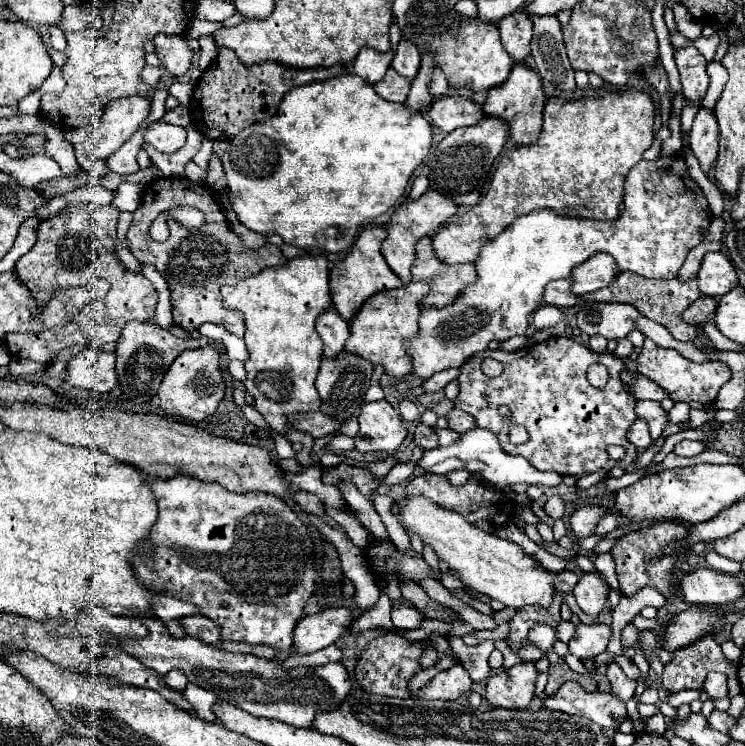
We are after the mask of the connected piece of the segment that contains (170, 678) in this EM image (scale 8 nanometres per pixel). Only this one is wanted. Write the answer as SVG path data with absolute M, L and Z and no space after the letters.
M169 671L169 675L165 675L165 683L177 691L183 691L187 685L187 679L183 671Z

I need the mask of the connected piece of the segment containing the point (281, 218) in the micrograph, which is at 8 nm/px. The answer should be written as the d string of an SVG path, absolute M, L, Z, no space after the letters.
M339 75L339 77L331 77L327 81L301 85L301 87L295 87L293 91L289 91L279 105L277 115L273 115L271 119L267 119L263 123L251 125L249 129L241 131L237 137L231 139L231 145L221 161L223 161L225 175L227 175L227 189L231 191L231 197L233 197L233 211L237 213L237 219L247 229L257 231L257 233L277 233L283 237L285 243L301 247L301 249L319 249L321 253L325 253L325 251L341 253L353 245L359 229L365 223L383 215L387 209L391 209L399 201L399 197L405 193L405 187L407 187L413 171L419 167L419 163L429 153L431 141L433 141L433 127L421 111L413 111L413 109L403 107L401 103L391 103L391 101L381 99L375 93L373 85L363 81L359 75Z

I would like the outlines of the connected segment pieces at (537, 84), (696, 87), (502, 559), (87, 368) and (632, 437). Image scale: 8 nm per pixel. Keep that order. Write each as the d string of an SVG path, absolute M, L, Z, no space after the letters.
M521 63L521 67L513 67L513 71L509 73L505 83L501 83L495 89L489 89L483 111L485 111L485 115L507 121L511 127L511 139L517 145L529 145L529 143L535 143L541 133L545 101L547 101L547 97L543 93L541 77L535 71L531 71L525 63Z
M683 47L675 51L675 63L681 75L683 95L689 101L699 103L709 85L709 75L707 75L709 61L695 47Z
M413 497L399 501L399 519L415 531L423 543L431 545L439 559L447 561L449 569L459 573L459 579L469 589L489 595L491 599L501 601L507 607L525 607L525 605L541 605L549 607L553 603L553 595L561 593L567 595L573 591L577 583L577 575L569 569L551 573L547 571L533 555L527 555L519 545L501 539L493 533L479 529L473 523L467 523L459 513L443 509L431 503L425 497Z
M85 349L67 365L67 385L93 389L99 393L111 391L117 385L115 351Z
M637 418L633 421L633 425L629 427L627 439L639 449L645 451L651 445L651 435L649 435L649 427L645 423L645 419Z

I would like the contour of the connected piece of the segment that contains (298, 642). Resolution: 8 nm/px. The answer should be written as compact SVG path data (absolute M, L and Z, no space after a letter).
M323 609L315 615L305 615L293 629L293 649L297 655L315 653L335 643L343 633L349 631L353 611L349 609Z

